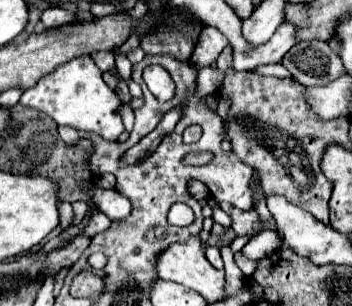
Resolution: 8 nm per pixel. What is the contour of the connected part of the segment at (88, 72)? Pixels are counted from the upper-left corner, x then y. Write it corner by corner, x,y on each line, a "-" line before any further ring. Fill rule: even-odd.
79,56
71,62
59,66
55,74
43,76
37,86
23,92
21,100
23,106
39,110
53,118
59,126
71,126
81,132
93,132
99,134
103,140
117,142
117,138
123,134
123,120
121,120
121,98
115,90
111,90
103,78
101,70
95,66
91,56

